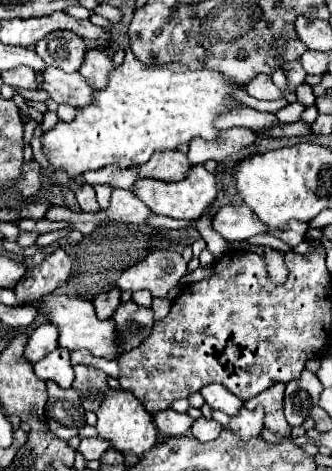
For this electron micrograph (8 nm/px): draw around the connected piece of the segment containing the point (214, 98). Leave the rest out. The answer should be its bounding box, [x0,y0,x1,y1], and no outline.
[41,49,243,187]

